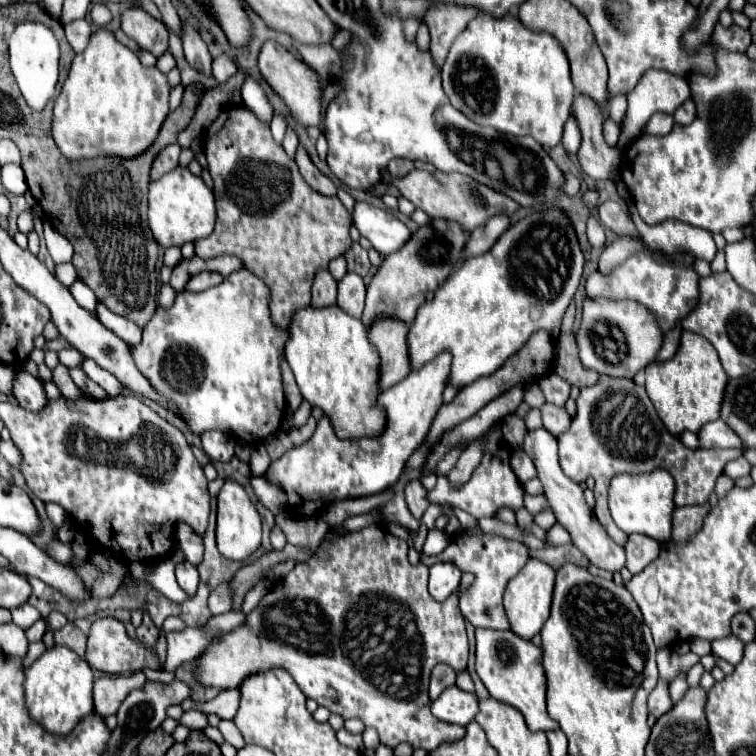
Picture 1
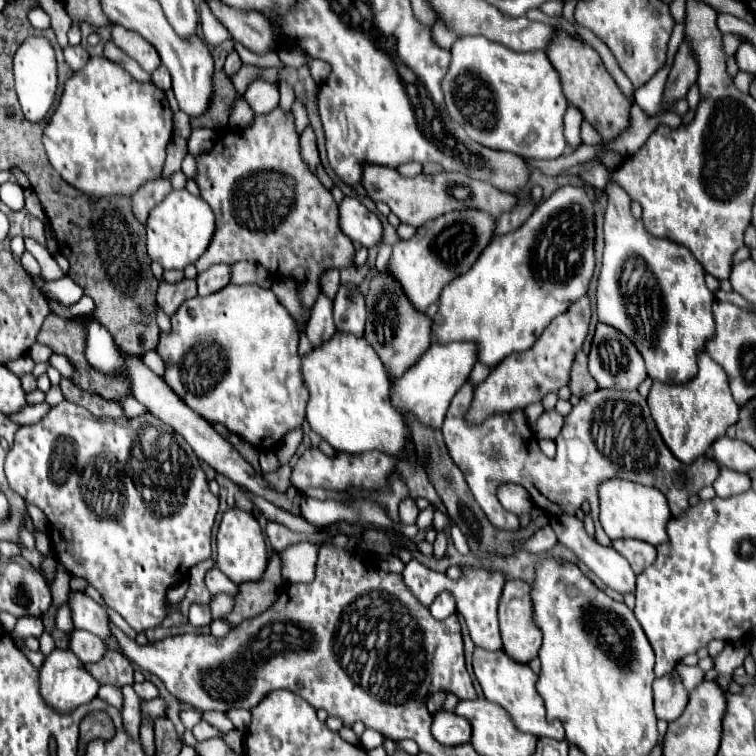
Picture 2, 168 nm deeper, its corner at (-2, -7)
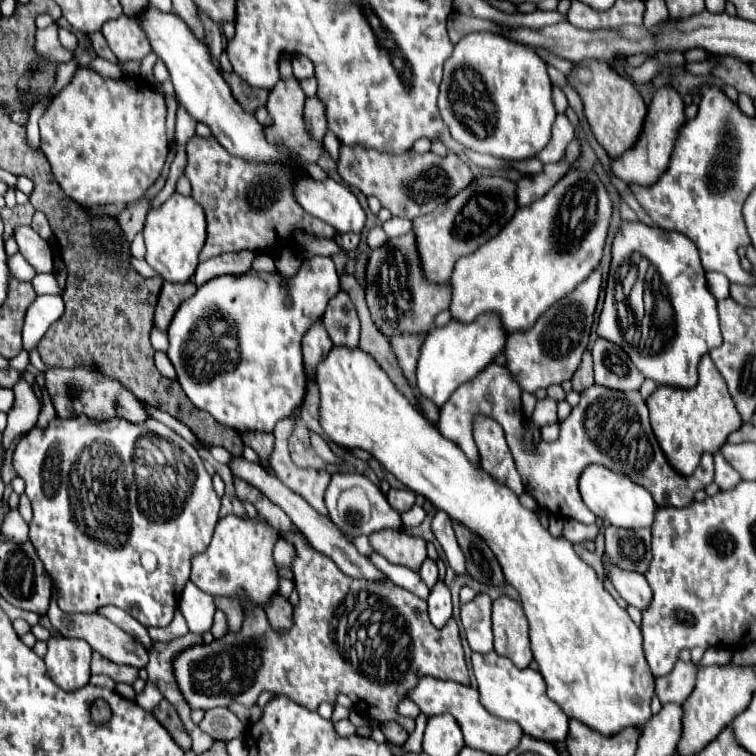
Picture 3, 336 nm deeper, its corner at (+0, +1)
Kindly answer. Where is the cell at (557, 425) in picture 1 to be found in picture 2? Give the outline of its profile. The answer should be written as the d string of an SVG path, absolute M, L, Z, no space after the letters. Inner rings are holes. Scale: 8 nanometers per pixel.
M548 410L548 412L544 412L544 414L540 416L540 420L536 422L534 432L536 432L538 438L556 440L556 436L558 436L560 430L562 430L562 426L564 426L564 418L562 418L556 410Z

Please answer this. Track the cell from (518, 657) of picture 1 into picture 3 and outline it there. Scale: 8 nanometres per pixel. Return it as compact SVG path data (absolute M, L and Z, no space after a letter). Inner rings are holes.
M496 652L472 654L472 670L478 680L478 692L482 706L496 718L516 722L524 734L546 740L546 742L564 742L568 734L568 716L546 696L546 684L540 672L532 668L516 668L508 658L498 656Z

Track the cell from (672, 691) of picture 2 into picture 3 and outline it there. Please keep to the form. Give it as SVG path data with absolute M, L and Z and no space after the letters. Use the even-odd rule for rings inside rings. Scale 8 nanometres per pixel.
M678 660L670 674L656 678L656 694L660 702L682 704L696 686L696 674L698 674L698 668L694 666L694 662Z

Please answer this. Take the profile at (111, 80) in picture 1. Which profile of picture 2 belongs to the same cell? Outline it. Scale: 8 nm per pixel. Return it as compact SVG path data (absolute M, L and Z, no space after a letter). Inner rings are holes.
M94 56L88 64L74 72L66 82L58 108L54 110L48 126L44 128L44 148L54 170L74 188L88 196L132 196L144 182L158 178L164 166L164 150L172 138L172 110L168 106L164 90L152 82L134 82L122 66L106 62L102 56Z

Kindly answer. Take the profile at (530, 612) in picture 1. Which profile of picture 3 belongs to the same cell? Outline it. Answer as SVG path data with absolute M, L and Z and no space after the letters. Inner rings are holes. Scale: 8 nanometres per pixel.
M500 596L492 604L492 630L494 652L510 658L518 668L528 668L532 662L528 620L518 602L508 596Z

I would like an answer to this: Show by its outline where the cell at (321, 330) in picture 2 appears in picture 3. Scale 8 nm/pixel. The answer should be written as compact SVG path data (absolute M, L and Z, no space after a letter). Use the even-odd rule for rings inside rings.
M318 320L304 336L302 340L302 354L304 354L304 368L306 376L314 378L316 376L316 366L322 362L322 358L328 356L328 350L332 350L332 340L326 334L324 324Z

